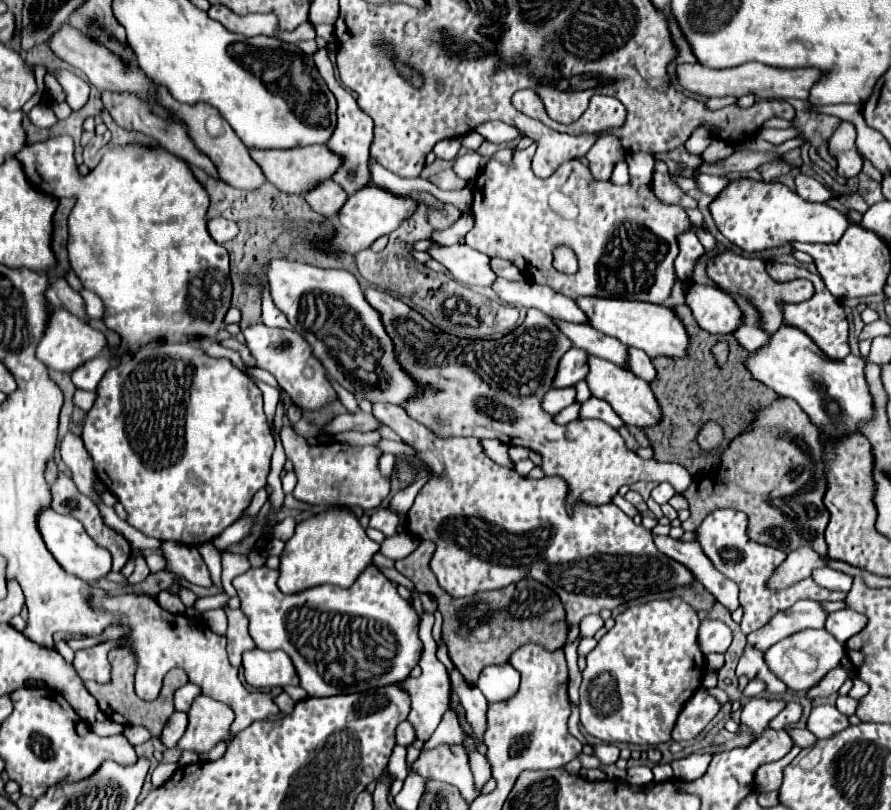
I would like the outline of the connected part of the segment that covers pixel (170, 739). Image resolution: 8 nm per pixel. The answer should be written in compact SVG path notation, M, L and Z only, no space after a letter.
M175 711L169 717L169 721L163 729L163 735L161 735L161 741L165 743L165 747L173 749L177 745L177 741L183 737L185 729L187 729L187 713L185 711Z

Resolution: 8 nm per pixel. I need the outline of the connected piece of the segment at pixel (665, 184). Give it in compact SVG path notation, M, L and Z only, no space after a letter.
M657 161L657 165L655 165L653 191L663 205L679 205L683 209L697 209L697 201L691 199L689 195L685 195L679 187L675 187L675 183L671 183L667 165L663 161Z

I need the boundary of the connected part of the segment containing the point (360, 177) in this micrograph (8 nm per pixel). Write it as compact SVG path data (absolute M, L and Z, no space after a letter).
M319 49L315 55L313 55L313 61L321 73L321 77L325 79L327 87L331 89L331 93L335 95L337 99L337 127L329 139L329 149L333 149L335 153L341 153L345 157L345 165L333 175L333 181L337 181L347 193L353 193L357 189L361 189L361 185L367 185L371 181L369 177L369 145L371 145L371 139L373 139L373 119L357 105L357 101L351 97L351 93L347 93L333 77L333 65L329 61L329 53L327 49Z

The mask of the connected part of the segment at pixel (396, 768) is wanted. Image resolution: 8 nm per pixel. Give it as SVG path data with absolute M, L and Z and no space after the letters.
M393 751L391 753L387 771L389 771L389 775L393 775L393 777L397 777L401 781L405 779L405 773L407 773L407 767L405 767L405 751Z

